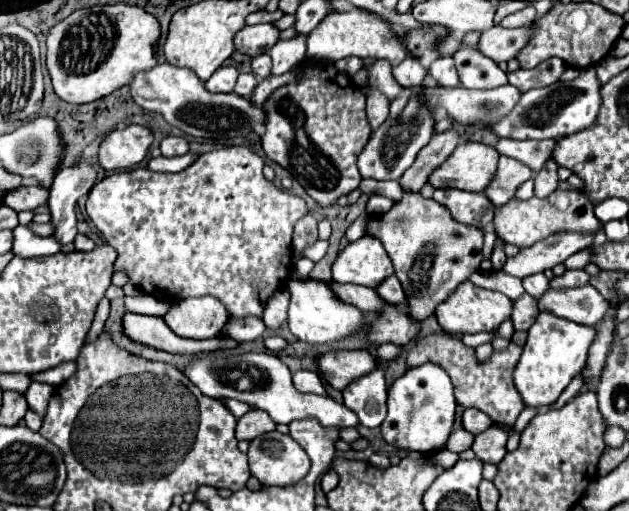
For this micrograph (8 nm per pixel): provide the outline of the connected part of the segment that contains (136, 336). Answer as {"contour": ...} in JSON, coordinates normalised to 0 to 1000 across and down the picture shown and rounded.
{"contour":[[[199,611],[196,614],[196,650],[205,665],[246,681],[246,685],[262,685],[272,693],[288,693],[288,697],[313,697],[326,689],[342,689],[348,681],[374,681],[374,665],[304,665],[304,661],[288,661],[281,658],[266,630],[256,618],[227,618],[227,614],[211,614]]]}

